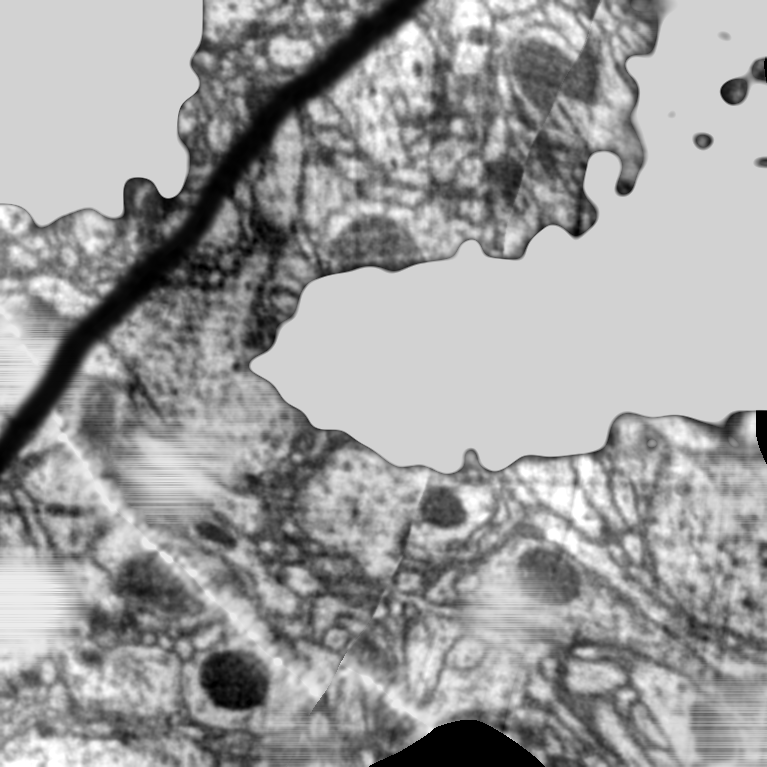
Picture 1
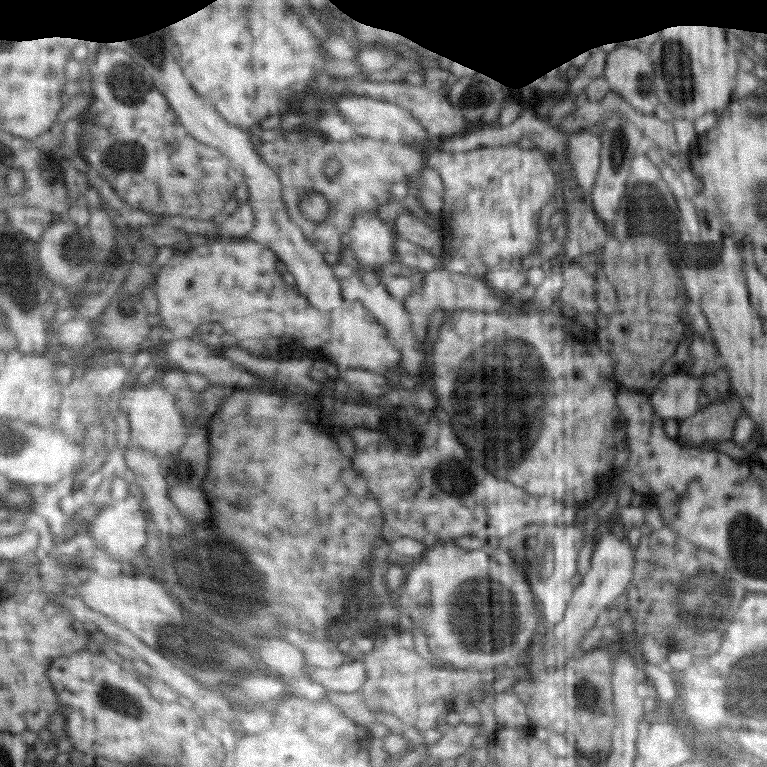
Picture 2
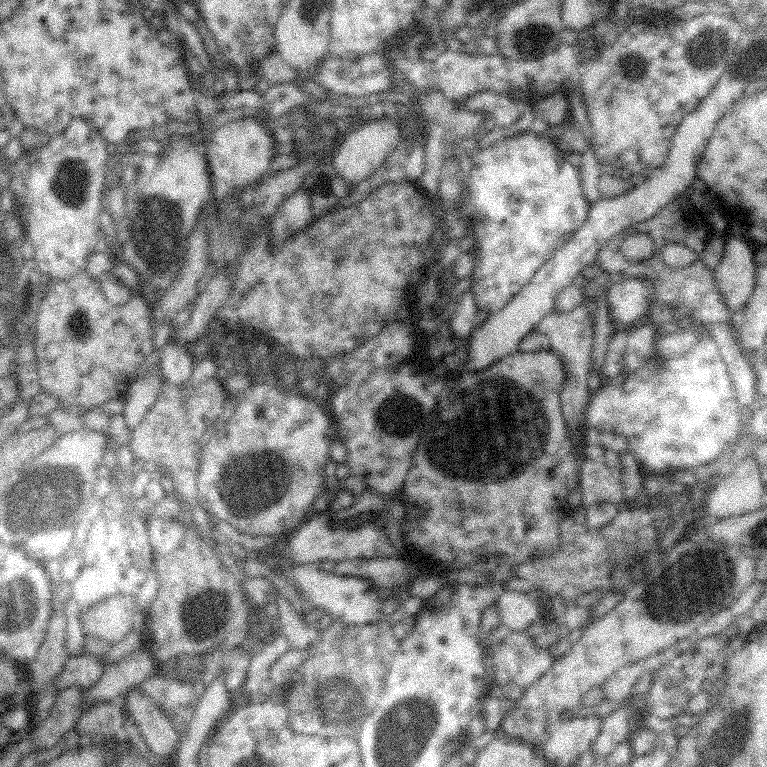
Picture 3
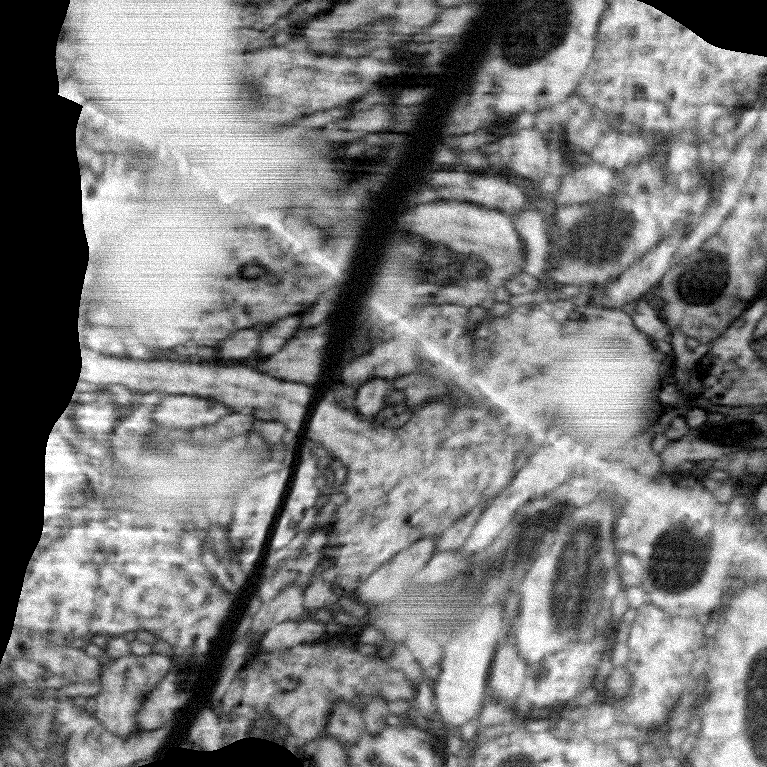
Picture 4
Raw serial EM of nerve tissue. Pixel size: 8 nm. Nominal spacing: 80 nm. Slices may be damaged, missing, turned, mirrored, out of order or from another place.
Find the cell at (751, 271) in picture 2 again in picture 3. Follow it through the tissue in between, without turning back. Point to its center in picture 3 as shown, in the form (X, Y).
(616, 689)

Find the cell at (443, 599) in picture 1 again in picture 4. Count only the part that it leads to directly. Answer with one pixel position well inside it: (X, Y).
(648, 320)

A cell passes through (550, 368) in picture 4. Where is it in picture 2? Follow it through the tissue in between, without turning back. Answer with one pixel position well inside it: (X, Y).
(480, 613)

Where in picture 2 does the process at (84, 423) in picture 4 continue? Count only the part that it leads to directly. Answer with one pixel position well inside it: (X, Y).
(382, 121)

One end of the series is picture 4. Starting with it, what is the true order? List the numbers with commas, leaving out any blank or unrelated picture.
4, 1, 3, 2

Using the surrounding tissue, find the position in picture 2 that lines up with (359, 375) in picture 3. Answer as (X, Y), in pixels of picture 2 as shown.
(405, 504)

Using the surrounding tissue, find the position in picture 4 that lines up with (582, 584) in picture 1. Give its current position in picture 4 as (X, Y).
(718, 243)

